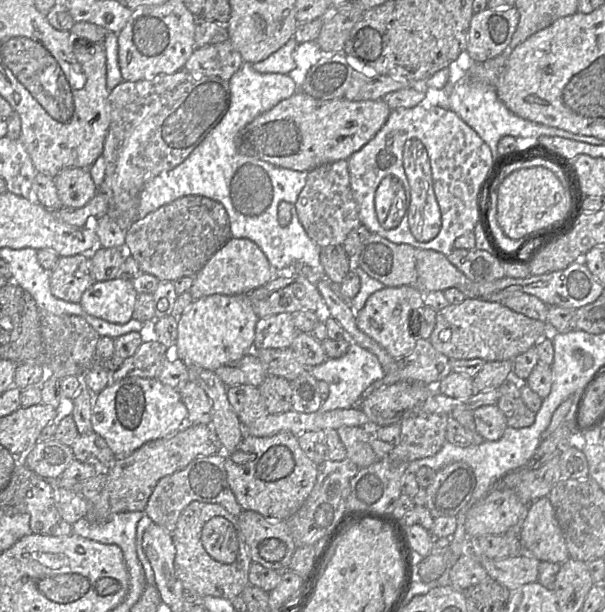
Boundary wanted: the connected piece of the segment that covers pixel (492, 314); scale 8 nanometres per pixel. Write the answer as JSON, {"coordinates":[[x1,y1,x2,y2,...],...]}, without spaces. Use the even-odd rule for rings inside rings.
{"coordinates":[[466,298,459,304,449,304,437,312,435,327,428,340,435,350,449,359,464,360,479,358,490,362,513,360,516,356,535,346,541,339,550,334,550,328,546,322,517,313,501,302,491,302,479,298]]}

